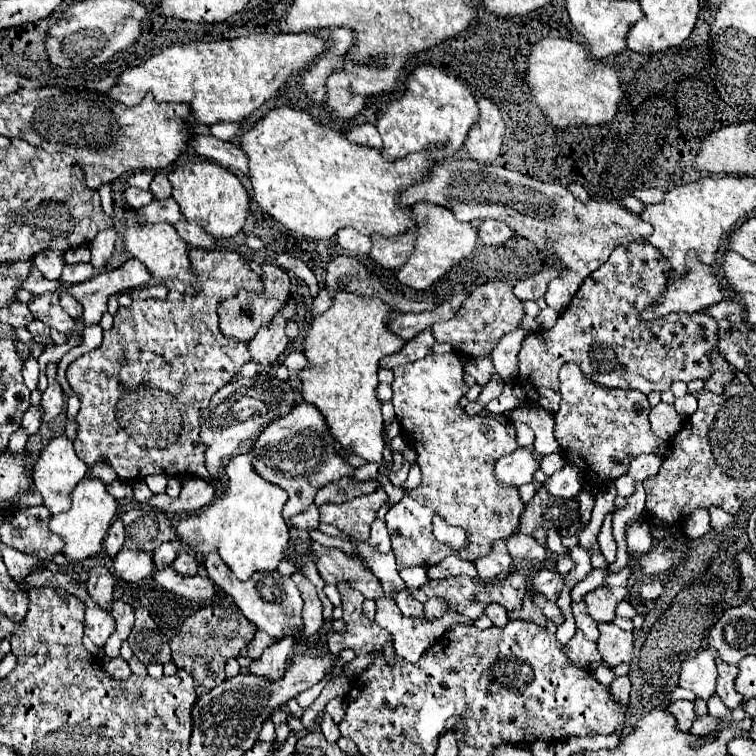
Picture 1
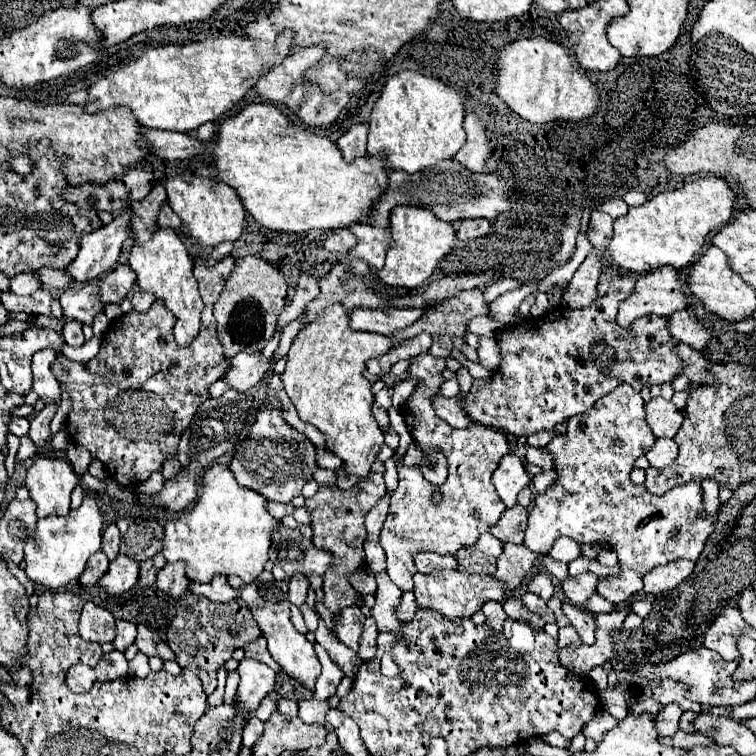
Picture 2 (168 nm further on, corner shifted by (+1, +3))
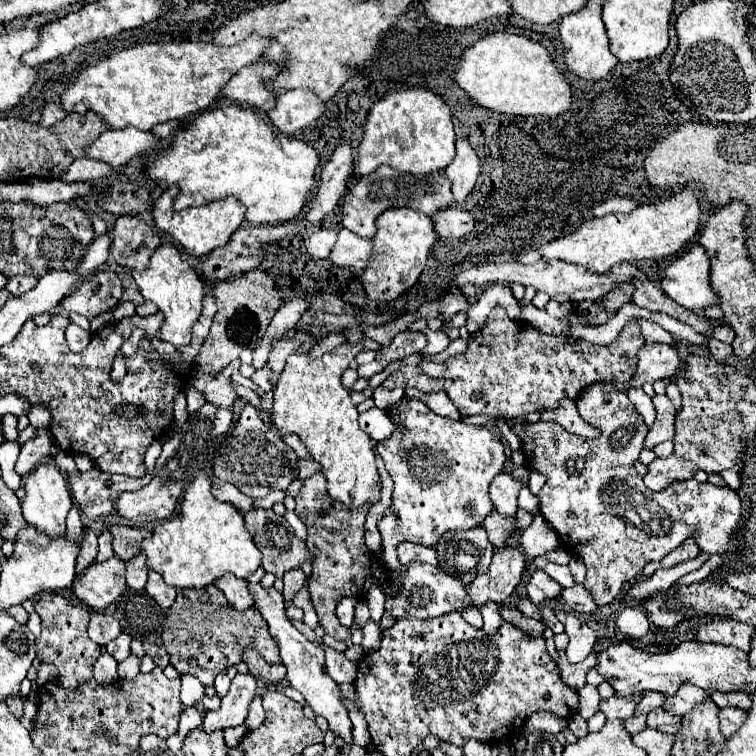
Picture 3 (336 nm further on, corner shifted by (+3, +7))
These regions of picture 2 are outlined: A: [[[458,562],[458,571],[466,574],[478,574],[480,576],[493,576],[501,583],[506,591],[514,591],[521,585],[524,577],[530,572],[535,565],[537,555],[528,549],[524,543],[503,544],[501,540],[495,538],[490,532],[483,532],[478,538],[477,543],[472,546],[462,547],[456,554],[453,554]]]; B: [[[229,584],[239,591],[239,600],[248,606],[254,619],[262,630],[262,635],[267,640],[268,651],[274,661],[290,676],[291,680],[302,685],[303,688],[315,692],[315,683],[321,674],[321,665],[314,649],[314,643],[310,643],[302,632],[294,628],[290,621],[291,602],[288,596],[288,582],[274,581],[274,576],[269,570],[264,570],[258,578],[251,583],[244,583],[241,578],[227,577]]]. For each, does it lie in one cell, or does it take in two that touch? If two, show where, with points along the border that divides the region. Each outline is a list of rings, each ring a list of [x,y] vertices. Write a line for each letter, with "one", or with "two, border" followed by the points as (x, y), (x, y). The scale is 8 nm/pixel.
A: two, border (503, 544), (501, 553), (496, 560), (496, 569), (493, 575)
B: one

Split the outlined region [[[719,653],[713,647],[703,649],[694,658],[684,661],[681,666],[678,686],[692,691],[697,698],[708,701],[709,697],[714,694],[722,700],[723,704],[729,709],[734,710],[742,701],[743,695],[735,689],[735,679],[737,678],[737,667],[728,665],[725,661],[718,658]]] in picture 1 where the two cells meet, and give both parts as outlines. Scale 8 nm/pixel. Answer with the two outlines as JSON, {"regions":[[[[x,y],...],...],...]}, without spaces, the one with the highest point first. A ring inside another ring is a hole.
{"regions":[[[[709,646],[694,658],[684,661],[678,686],[692,691],[697,698],[708,701],[716,691],[718,678],[716,659],[718,656],[719,653]]],[[[720,658],[716,659],[718,678],[715,694],[722,700],[729,709],[734,710],[742,701],[743,695],[735,689],[735,679],[737,678],[737,667],[728,665]]]]}

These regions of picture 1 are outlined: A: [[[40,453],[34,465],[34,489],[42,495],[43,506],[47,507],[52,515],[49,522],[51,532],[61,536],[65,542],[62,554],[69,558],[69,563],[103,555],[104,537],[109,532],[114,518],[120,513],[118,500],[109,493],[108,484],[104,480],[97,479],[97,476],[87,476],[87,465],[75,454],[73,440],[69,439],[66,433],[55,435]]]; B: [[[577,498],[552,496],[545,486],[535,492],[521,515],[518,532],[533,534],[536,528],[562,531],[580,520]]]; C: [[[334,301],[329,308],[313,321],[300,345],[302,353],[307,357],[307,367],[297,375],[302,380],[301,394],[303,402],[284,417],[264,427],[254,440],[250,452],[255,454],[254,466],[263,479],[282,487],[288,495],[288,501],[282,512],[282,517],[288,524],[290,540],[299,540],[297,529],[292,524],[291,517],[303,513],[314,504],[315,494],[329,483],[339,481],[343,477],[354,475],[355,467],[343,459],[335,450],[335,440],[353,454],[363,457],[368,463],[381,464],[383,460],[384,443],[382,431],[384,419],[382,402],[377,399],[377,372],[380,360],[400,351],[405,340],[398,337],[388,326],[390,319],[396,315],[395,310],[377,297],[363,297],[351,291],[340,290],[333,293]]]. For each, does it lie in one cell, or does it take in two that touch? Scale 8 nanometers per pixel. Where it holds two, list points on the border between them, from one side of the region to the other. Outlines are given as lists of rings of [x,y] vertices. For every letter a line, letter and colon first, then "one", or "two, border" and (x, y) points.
A: two, border (86, 476), (71, 489), (69, 505), (66, 509), (63, 512), (52, 515)
B: one
C: two, border (303, 401), (310, 402), (322, 414), (335, 439)

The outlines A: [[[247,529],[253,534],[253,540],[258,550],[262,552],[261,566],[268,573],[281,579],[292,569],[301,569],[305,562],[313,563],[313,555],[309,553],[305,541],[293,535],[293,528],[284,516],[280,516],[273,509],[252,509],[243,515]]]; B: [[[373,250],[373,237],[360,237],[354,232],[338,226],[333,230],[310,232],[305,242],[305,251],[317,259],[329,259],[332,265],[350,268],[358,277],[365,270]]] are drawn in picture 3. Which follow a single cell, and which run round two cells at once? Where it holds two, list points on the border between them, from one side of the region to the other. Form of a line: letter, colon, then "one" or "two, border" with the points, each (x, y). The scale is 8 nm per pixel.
A: one
B: two, border (337, 228), (336, 241), (331, 248), (329, 258)

